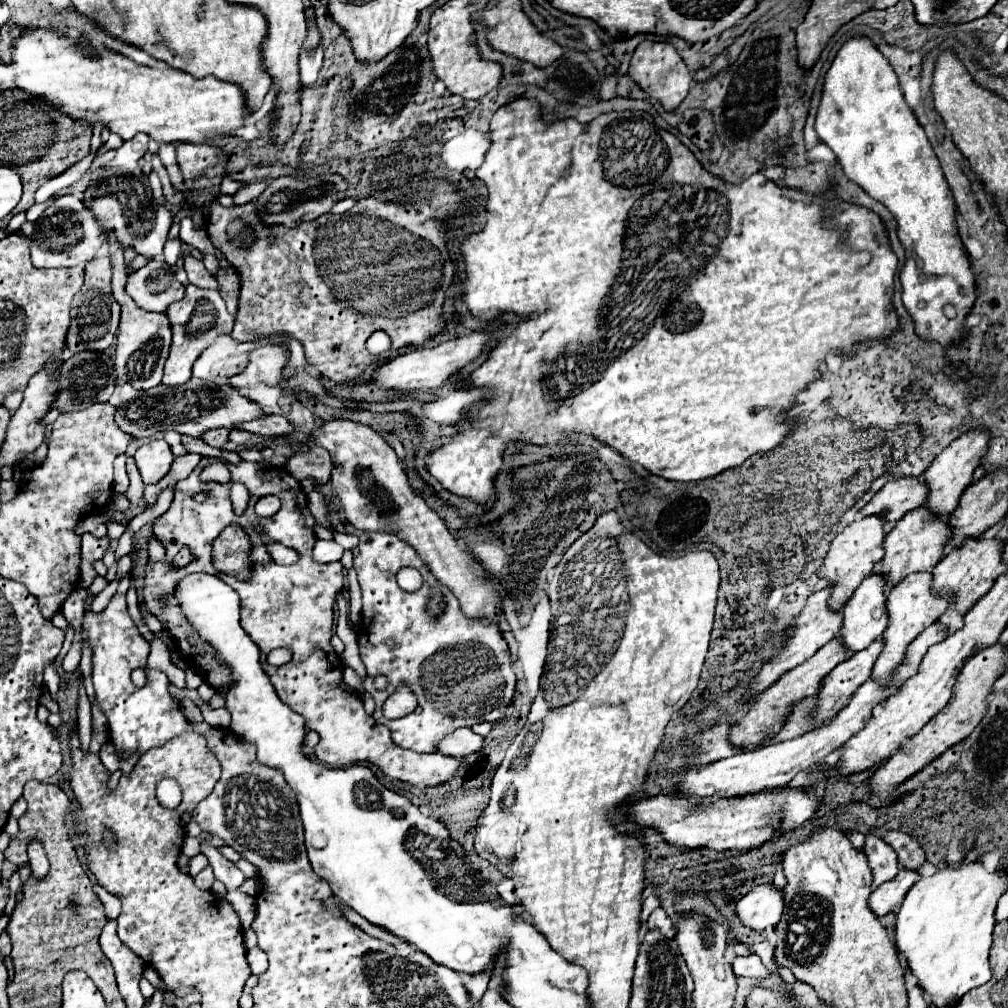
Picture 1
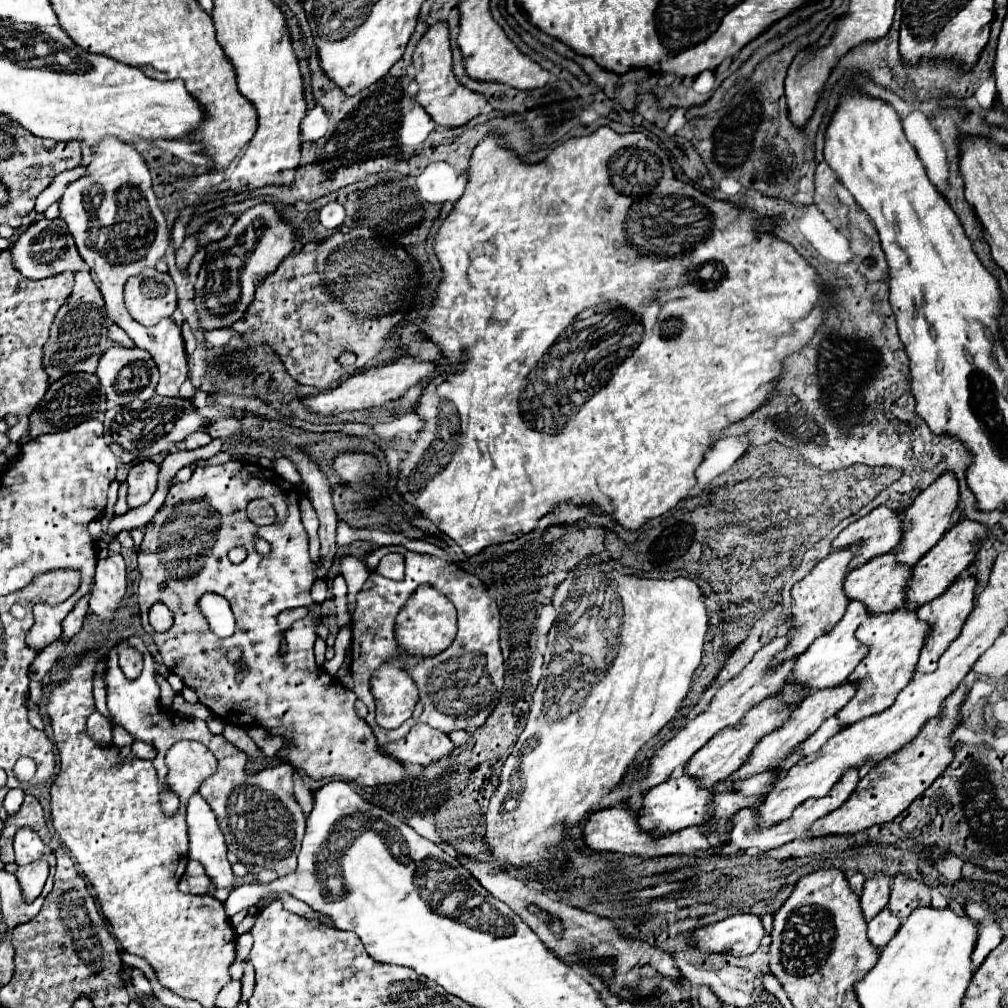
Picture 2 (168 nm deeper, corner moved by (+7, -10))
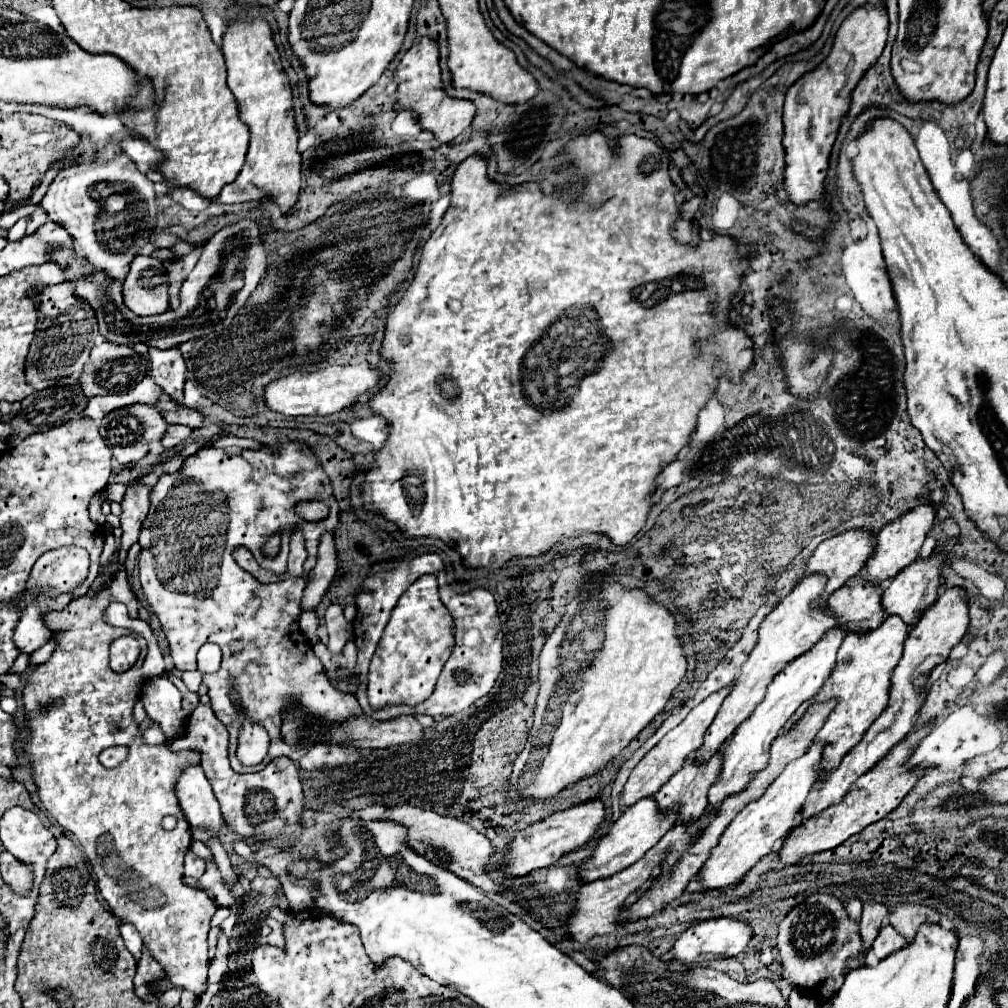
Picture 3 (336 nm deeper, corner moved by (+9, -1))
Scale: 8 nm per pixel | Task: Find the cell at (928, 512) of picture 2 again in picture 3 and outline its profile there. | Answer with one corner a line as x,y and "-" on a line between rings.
924,503
924,505
918,505
918,507
910,509
910,511
906,511
904,515
894,519
890,525
884,525
880,529
880,533
876,535
874,555
866,563
866,569
868,569
866,579
874,581
874,583
880,583
880,581
884,581
888,577
894,577
906,565
916,561
928,531
934,527
934,521
936,521
936,507
932,503

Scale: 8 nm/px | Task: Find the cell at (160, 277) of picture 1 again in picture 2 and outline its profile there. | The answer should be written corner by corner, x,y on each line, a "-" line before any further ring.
148,268
130,278
126,282
124,298
130,316
144,326
154,326
176,310
174,282
170,274
158,272
156,268

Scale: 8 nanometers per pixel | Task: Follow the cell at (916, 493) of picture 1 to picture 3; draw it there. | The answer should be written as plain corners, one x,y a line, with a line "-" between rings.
846,529
840,535
834,535
816,547
814,555
806,563
806,573
824,573
828,577
826,593
824,593
822,601
826,601
826,597
830,593
840,589
840,585
844,585
850,577
854,577
862,571
862,567
874,553
874,547
876,547
876,535
868,529

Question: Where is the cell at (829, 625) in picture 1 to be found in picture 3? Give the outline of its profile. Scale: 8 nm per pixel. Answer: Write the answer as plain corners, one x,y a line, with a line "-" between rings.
732,685
722,687
720,691
716,691
716,693
712,693
710,697
706,697
700,705
696,705
696,707
686,715
686,719
684,719
678,727
674,727
670,733
666,733
666,735
660,739
660,743
658,743
656,747
652,747
652,749
644,755
644,759
634,767
634,771
630,773
630,777
628,777
626,785
624,785
624,793
622,793
622,799
620,799
620,805
622,805
622,807
630,807
630,805
634,805
638,799
656,793
656,791
668,781
668,777
672,777
672,775
678,771
678,765
682,765
682,761
684,761
686,757
690,757
690,753
698,751
698,747
700,747
702,741
704,741
704,733
706,733
706,729
710,727
710,721
714,721
714,717
716,717
716,713
718,713
720,705
722,705
722,701
724,701
724,697
730,693
730,687
732,687

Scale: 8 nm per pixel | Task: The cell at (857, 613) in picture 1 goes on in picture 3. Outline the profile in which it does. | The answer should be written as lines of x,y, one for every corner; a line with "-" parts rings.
832,627
828,629
822,639
812,645
812,649
808,649
806,653
802,653
800,657
796,657
794,661
786,663
784,669
772,679
772,683
766,689
766,697
764,701
754,709
754,713
734,731
728,747
724,749
724,763
722,763
722,773
720,779
714,787
710,787
708,791
708,801
710,801
710,809
714,809
714,805
718,805
718,801
722,801
722,797
730,795
730,793
738,793
746,787
746,781
750,781
750,777
758,771
766,767
766,759
768,759
768,749
770,743
774,741
774,737
778,735
778,731
786,725
786,721
794,715
794,711
808,699
812,699
820,687
824,685
826,677
830,677
830,673
836,667
836,653
844,641
846,633
842,627

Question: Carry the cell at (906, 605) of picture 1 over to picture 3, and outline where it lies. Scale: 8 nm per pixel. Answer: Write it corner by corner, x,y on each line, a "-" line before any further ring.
898,615
886,617
886,621
876,627
868,629
866,633
850,633
846,635
840,651
834,673
822,685
820,693
814,695
814,701
824,701
834,697
838,703
828,715
824,727
818,731
818,741
826,743
826,753
822,759
822,773
834,769
840,759
860,743
862,735
868,727
876,721
876,717
888,707
890,687
892,687
892,671
902,657
902,645
908,637
908,627

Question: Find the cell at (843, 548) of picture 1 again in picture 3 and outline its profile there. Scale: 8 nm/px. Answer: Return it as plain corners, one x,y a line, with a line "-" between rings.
822,573
800,577
798,583
794,585
794,589
762,621
760,631
758,631
760,633
758,645
750,653
748,661
742,665
740,677
734,681
734,689
724,699
716,719
712,721
712,725
708,727
708,731
704,735
702,747
696,751
696,757
700,761
706,761
710,755
714,755
714,751
718,751
720,745
726,739
730,739
730,735
738,729
738,725
746,717
750,717
750,713
762,701
762,697
766,693
766,685
774,679
774,673
778,673
778,669
782,669
782,665
786,665
786,661
792,661
794,657
798,657
806,649
810,649
810,645
814,645
814,641
818,641
822,637
822,633
826,633
826,629
836,625
836,615
828,613
826,605
818,605
820,597
826,589
826,581
828,581
826,575
822,575

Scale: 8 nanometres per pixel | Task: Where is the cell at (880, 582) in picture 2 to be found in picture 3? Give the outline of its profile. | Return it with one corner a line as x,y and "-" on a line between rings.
856,575
828,597
828,609
838,617
838,625
844,627
844,631
874,629
886,617
882,593
882,585

